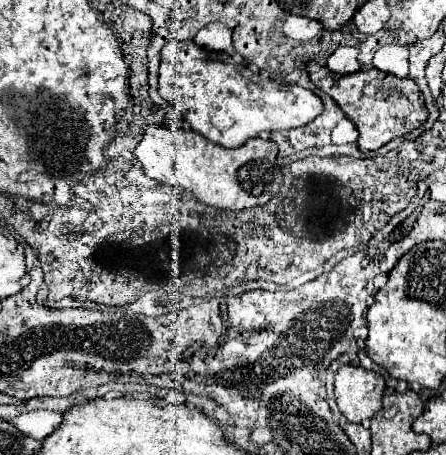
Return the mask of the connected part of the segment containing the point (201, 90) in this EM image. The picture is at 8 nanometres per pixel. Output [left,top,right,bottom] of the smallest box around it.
[159,42,323,148]

